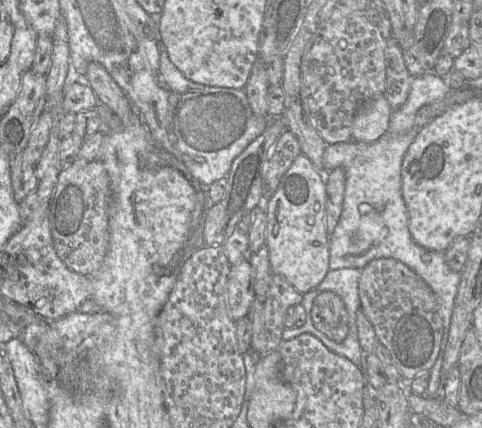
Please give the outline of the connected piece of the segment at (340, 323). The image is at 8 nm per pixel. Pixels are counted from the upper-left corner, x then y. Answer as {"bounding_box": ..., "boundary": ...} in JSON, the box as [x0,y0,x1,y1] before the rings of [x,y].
{"bounding_box":[311,292,348,343],"boundary":[[[322,292],[314,300],[311,309],[314,327],[330,340],[341,343],[346,338],[348,314],[343,300],[333,292]]]}

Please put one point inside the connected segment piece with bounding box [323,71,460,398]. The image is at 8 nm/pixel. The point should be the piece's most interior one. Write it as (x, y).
(373, 224)

